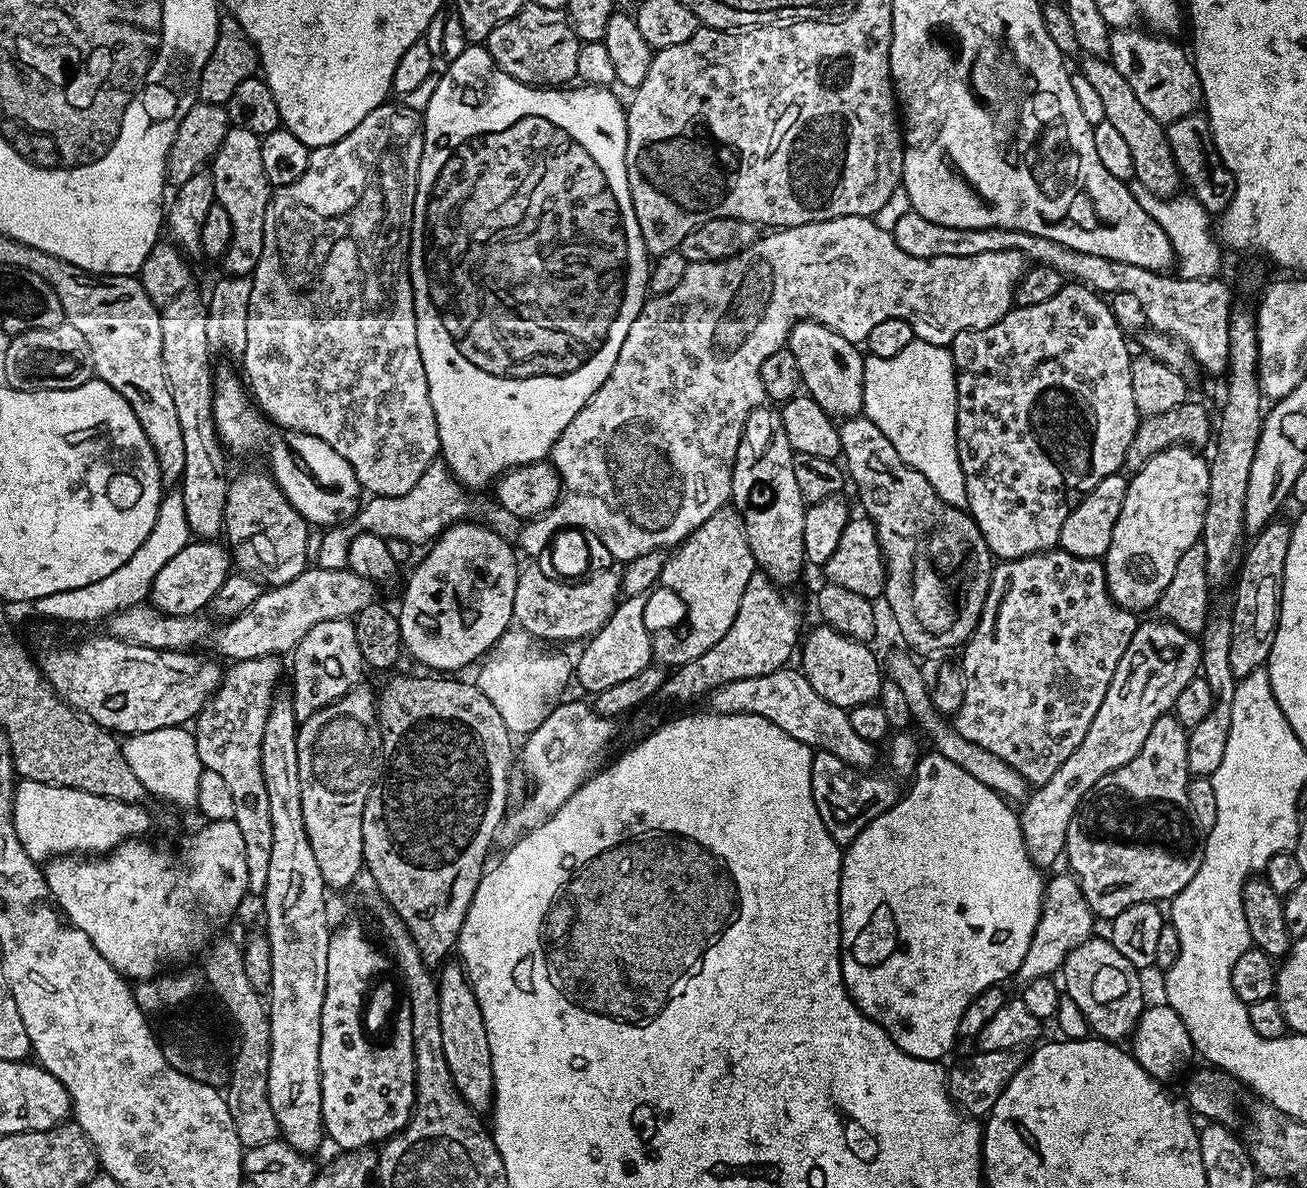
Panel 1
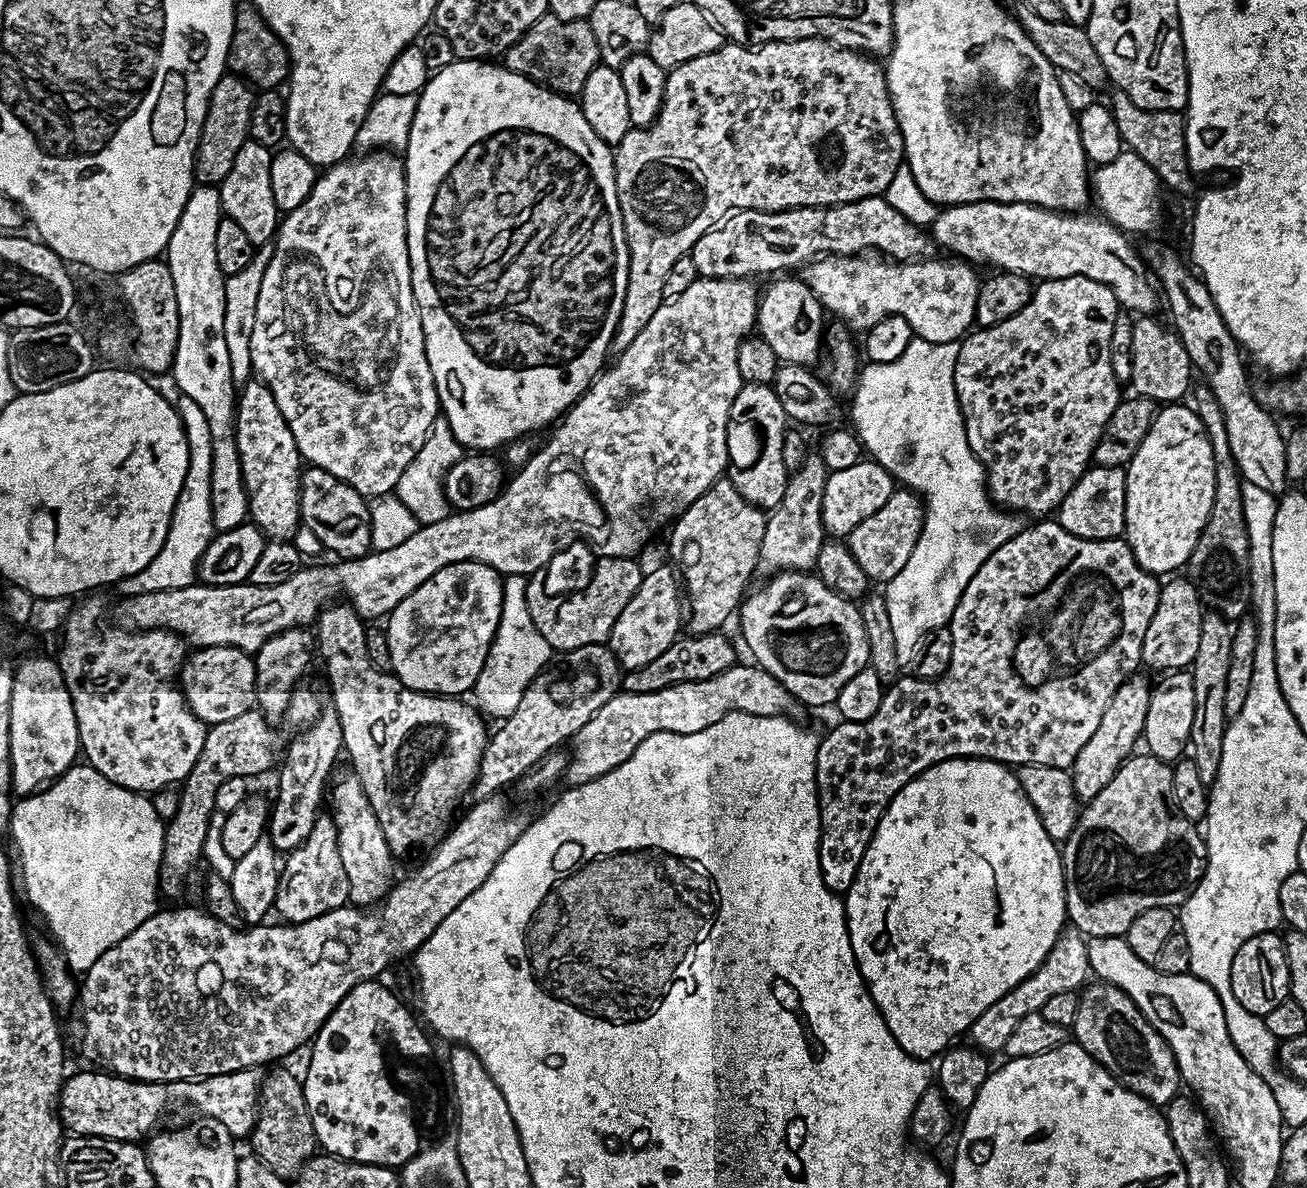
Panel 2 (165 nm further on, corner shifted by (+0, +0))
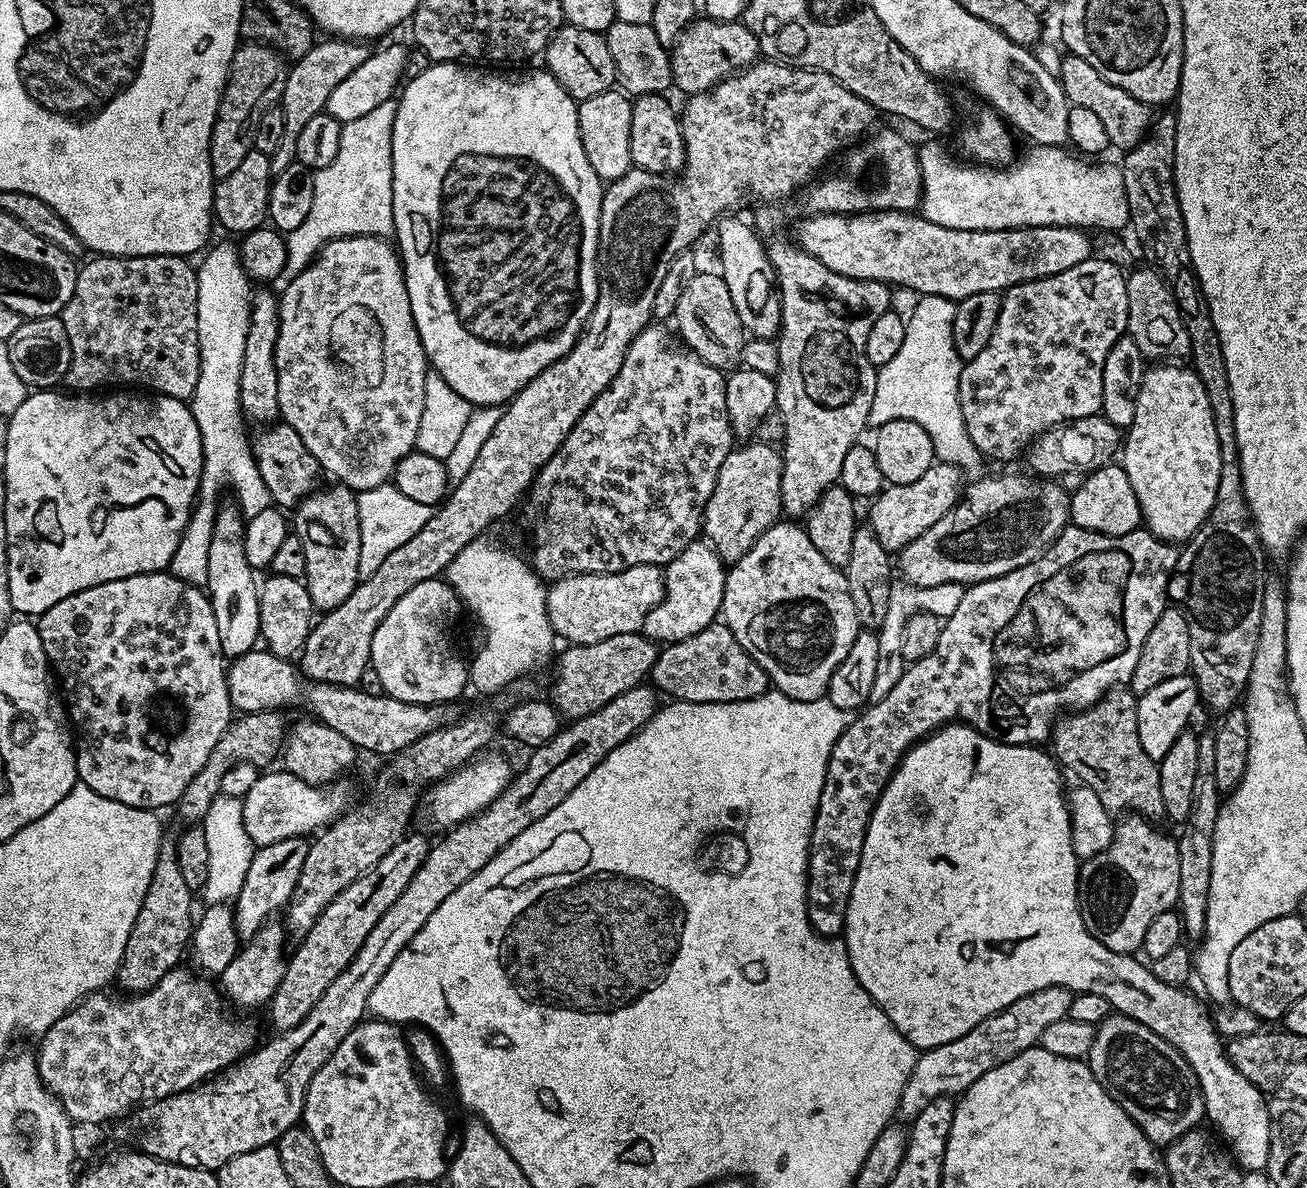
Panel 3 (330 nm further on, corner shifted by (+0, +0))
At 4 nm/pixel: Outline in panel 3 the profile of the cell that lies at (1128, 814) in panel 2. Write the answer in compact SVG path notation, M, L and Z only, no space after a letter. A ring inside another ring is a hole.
M1128 814L1124 820L1115 825L1112 841L1102 854L1094 854L1094 858L1080 864L1078 878L1078 902L1082 922L1102 946L1115 952L1136 954L1143 949L1146 938L1146 926L1158 918L1158 914L1173 911L1178 904L1178 846L1173 837L1159 832L1151 819L1139 814Z

